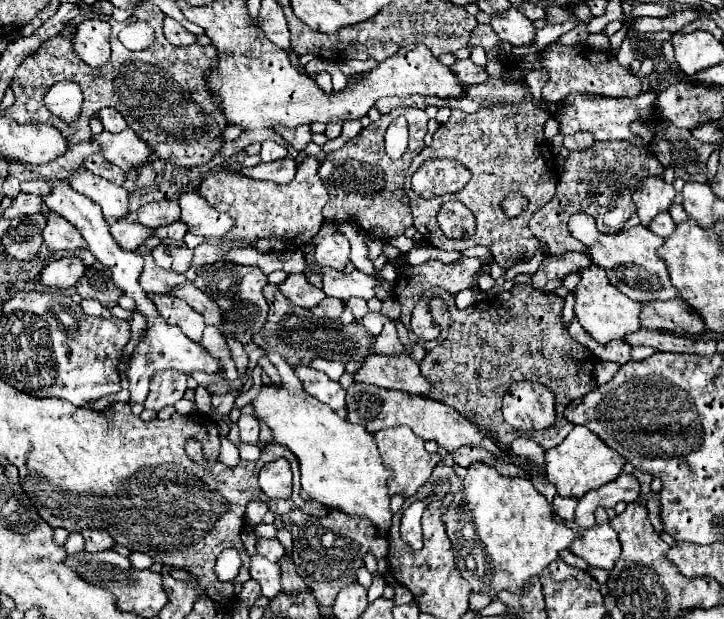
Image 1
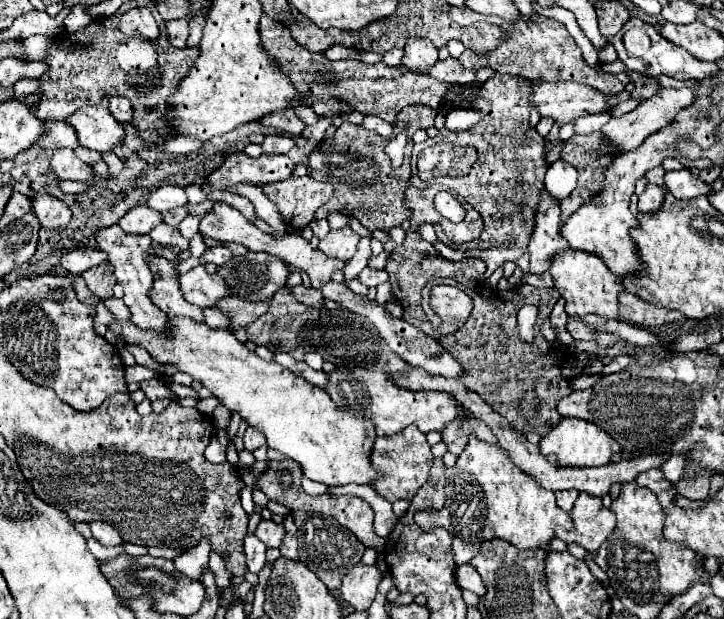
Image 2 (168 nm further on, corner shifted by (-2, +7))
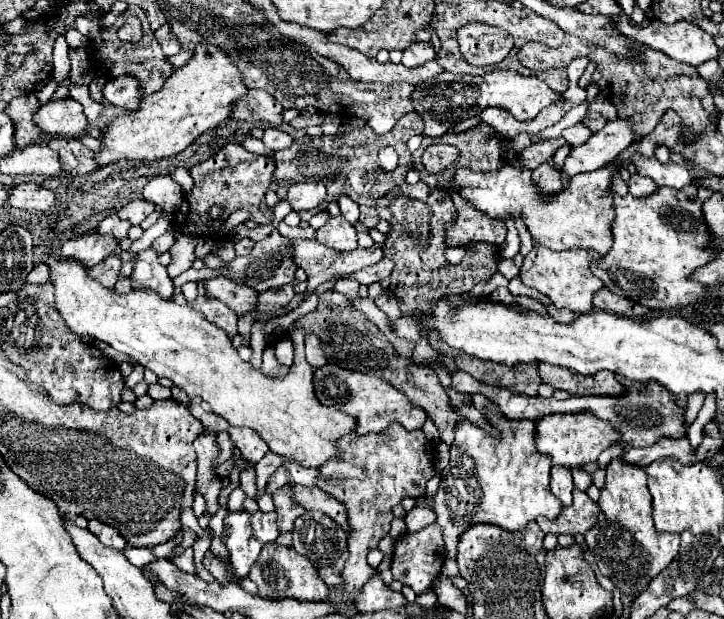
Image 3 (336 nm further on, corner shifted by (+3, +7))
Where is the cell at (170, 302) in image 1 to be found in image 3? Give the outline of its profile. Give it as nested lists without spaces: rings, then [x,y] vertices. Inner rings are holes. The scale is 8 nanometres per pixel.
[[[148,247],[138,253],[132,269],[132,287],[134,289],[154,289],[164,299],[170,299],[174,293],[172,279],[166,273],[166,267],[160,265],[158,253]]]

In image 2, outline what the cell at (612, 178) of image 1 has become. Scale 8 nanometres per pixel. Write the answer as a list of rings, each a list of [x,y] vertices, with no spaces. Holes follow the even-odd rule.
[[[601,133],[573,135],[565,143],[565,147],[561,151],[561,159],[571,163],[579,171],[579,183],[573,189],[573,193],[567,195],[567,199],[559,201],[561,225],[565,225],[565,221],[573,215],[573,211],[577,211],[581,205],[585,205],[585,201],[591,201],[593,195],[597,195],[607,167],[611,165],[611,161],[615,157],[621,155],[619,151],[601,155],[599,149],[605,143],[607,143],[607,139]]]

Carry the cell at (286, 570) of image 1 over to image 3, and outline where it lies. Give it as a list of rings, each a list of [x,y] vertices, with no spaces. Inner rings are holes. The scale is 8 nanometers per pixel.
[[[284,485],[278,491],[274,491],[274,505],[276,505],[276,513],[278,513],[280,531],[292,531],[294,519],[304,513],[304,507],[300,509],[300,505],[296,505],[290,491],[292,491],[290,485]]]

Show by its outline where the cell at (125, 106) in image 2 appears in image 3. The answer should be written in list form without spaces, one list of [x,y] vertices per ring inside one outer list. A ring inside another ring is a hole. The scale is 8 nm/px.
[[[130,75],[114,77],[114,79],[108,79],[104,85],[104,101],[118,105],[124,111],[136,109],[136,105],[140,105],[140,99],[142,99],[142,91],[136,77],[130,77]]]

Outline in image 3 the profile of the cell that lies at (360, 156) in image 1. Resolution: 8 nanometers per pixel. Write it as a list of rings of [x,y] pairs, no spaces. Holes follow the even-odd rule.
[[[408,113],[404,115],[400,121],[396,121],[396,125],[384,133],[384,135],[376,135],[372,131],[372,127],[362,127],[362,129],[352,129],[352,127],[344,127],[340,129],[336,135],[322,135],[322,137],[300,137],[292,143],[292,147],[282,149],[272,153],[270,157],[274,159],[274,175],[272,175],[272,183],[276,185],[278,181],[306,181],[306,179],[316,179],[322,181],[326,185],[326,199],[322,205],[328,205],[332,199],[338,199],[338,195],[348,195],[352,197],[358,207],[360,207],[360,221],[372,229],[378,225],[378,213],[376,213],[376,199],[380,199],[382,195],[386,195],[388,191],[392,191],[394,187],[402,185],[406,179],[406,173],[412,169],[412,153],[406,149],[406,143],[412,135],[422,135],[424,133],[424,123],[420,121],[418,113]],[[382,143],[394,143],[396,151],[398,151],[398,167],[390,173],[382,171],[378,165],[378,151],[382,147]]]

